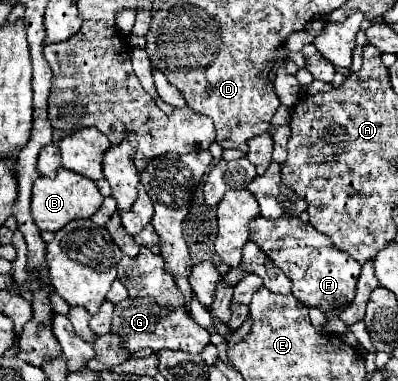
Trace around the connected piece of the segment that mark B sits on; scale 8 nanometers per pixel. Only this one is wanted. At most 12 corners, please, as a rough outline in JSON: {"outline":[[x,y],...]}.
{"outline":[[59,168],[39,176],[31,216],[55,232],[89,218],[103,196],[93,180]]}

